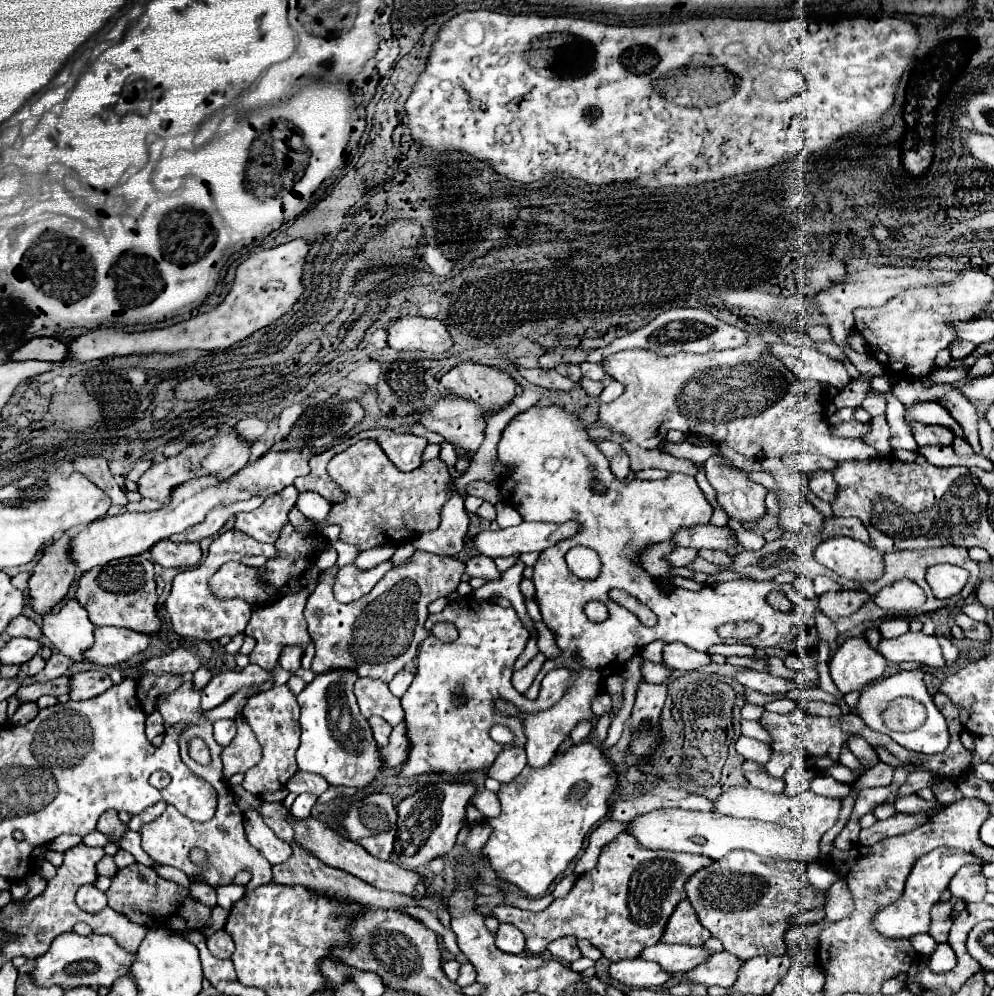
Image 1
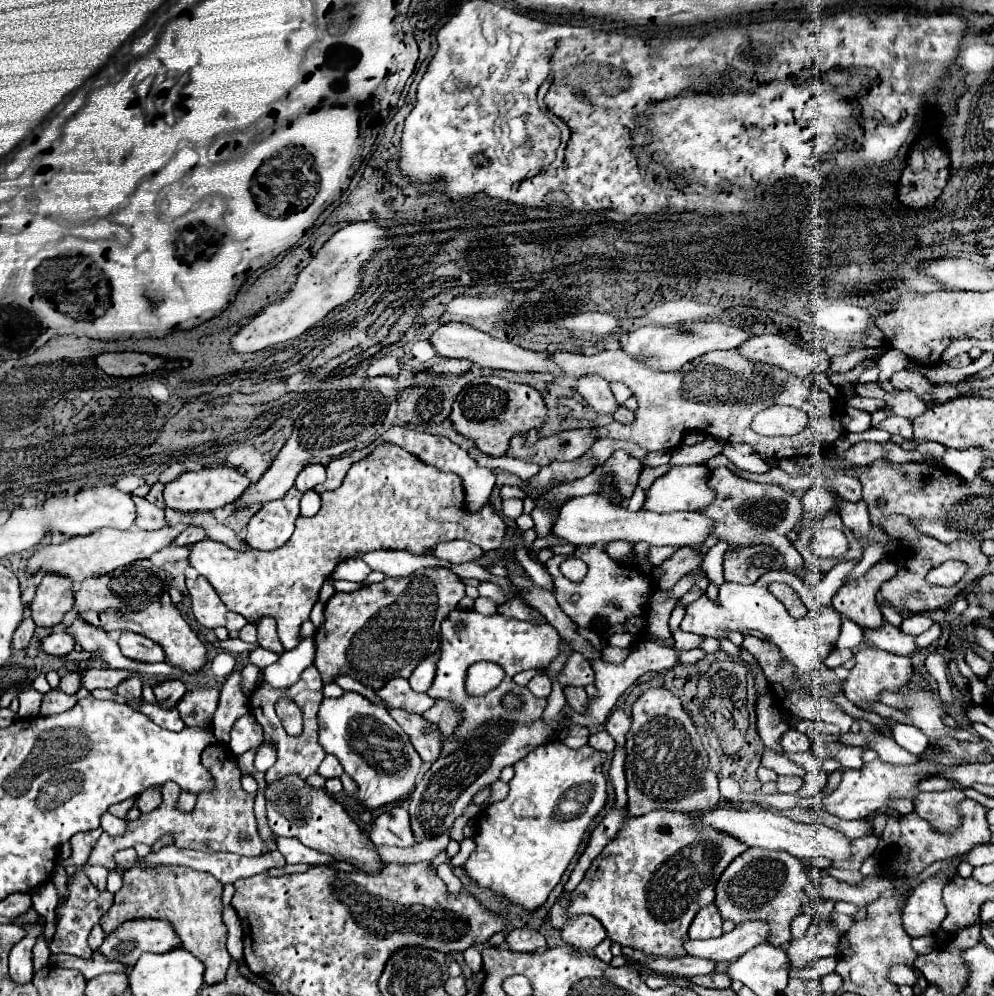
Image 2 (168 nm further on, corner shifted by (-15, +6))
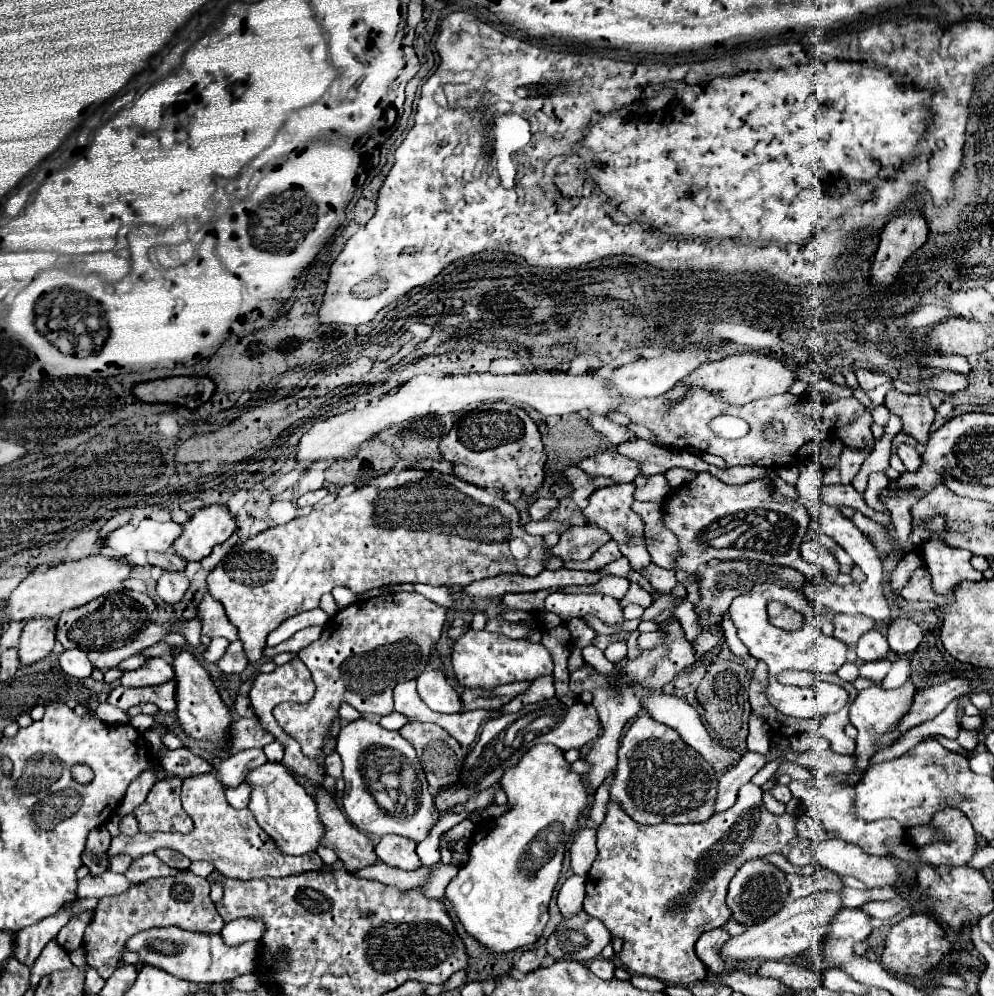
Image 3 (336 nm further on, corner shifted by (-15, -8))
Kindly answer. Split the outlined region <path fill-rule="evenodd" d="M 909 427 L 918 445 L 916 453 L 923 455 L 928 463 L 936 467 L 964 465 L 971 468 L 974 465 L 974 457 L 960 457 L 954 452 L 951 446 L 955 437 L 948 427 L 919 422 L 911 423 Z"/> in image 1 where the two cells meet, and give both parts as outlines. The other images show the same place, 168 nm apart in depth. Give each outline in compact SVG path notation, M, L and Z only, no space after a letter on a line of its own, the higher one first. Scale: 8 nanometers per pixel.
M925 423L909 424L918 446L952 446L955 437L952 430L943 425L928 425Z
M918 446L916 453L923 455L928 463L936 467L964 465L971 468L974 465L974 457L960 457L951 446Z

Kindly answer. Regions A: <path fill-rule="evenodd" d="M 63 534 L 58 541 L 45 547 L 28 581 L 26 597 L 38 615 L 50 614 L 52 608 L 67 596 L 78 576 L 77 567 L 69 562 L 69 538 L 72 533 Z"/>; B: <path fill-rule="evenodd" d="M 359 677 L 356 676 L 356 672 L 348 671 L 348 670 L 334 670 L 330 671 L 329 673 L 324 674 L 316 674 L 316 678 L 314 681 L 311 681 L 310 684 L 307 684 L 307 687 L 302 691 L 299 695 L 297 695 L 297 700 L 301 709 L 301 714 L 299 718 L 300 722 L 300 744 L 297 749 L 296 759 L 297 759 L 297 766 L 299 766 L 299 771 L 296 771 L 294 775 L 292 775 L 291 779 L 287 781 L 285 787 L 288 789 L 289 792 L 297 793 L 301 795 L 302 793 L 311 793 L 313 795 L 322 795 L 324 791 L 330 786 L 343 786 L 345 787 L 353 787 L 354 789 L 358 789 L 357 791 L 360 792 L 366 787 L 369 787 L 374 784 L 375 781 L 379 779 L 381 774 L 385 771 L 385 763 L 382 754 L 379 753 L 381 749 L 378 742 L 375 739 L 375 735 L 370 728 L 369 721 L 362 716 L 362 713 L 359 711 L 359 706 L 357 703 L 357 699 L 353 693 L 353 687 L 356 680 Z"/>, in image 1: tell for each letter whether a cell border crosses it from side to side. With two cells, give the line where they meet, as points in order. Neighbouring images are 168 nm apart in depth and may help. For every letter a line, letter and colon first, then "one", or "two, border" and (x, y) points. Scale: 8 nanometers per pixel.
A: one
B: two, border (299, 770), (316, 772), (329, 784)

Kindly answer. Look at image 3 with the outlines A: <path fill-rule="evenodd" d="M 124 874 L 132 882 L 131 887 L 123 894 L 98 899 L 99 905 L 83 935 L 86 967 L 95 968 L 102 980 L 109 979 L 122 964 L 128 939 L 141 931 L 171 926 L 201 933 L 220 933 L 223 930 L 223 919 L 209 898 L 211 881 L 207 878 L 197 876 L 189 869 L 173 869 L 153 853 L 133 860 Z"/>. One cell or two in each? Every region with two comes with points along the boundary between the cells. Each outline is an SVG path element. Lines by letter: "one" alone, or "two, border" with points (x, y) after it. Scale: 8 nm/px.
A: two, border (180, 871), (177, 874), (148, 878), (132, 884)

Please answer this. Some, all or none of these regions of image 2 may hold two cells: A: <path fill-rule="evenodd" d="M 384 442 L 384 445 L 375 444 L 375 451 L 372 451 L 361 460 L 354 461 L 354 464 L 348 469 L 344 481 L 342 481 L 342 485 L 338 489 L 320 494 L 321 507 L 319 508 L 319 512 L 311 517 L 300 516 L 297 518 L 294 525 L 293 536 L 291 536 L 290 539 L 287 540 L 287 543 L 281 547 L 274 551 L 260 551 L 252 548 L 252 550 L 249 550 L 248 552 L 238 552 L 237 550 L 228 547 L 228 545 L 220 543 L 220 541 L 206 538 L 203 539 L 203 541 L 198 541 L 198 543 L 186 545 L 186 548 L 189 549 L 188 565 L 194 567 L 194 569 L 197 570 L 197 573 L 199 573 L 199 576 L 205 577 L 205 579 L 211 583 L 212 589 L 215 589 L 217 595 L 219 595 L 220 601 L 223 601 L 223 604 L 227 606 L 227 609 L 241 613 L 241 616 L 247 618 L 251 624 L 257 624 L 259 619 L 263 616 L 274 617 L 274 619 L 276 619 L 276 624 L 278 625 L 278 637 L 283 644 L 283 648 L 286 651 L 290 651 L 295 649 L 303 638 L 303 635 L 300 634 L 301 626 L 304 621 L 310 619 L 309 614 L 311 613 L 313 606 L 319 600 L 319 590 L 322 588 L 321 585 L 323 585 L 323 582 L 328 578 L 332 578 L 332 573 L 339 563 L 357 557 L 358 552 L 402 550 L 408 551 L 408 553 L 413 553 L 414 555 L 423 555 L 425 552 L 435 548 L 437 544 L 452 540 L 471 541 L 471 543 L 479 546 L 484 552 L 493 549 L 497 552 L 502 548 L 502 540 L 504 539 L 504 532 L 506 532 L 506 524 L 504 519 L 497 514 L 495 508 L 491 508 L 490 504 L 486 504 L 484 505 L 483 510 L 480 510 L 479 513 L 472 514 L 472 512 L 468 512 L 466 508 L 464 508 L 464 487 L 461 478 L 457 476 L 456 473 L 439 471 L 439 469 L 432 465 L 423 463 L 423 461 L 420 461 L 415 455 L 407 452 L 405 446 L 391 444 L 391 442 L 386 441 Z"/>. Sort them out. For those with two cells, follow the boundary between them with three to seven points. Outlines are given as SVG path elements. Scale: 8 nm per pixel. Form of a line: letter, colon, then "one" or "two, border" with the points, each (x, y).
A: one

